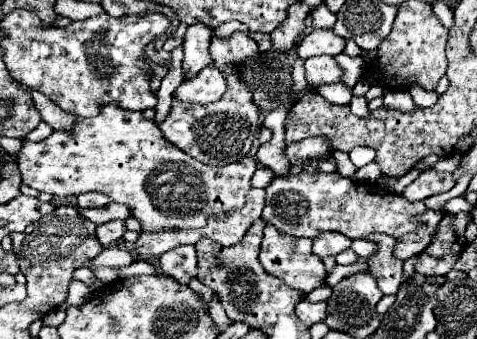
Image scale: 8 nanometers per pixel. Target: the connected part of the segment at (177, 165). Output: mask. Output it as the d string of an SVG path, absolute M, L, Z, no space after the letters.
M115 102L105 104L101 112L89 120L79 120L69 132L53 132L41 142L23 140L23 148L17 154L17 164L23 176L23 184L47 192L51 196L73 196L83 192L103 192L111 202L125 204L131 208L133 218L141 222L143 232L163 230L189 230L203 228L209 216L227 216L229 212L245 204L245 194L251 188L251 176L257 170L257 162L249 156L237 160L237 164L205 166L199 160L185 156L179 148L173 148L153 120L147 120L143 112L123 110Z

